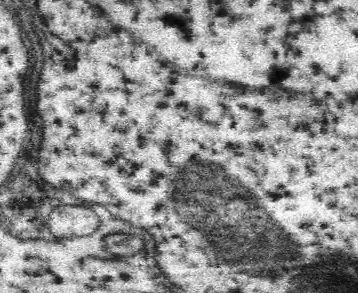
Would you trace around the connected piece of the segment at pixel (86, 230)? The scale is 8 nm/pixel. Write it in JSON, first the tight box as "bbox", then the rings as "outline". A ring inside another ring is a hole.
{"bbox":[50,206,101,238],"outline":[[[58,206],[50,216],[50,230],[56,238],[76,238],[94,234],[101,220],[95,210],[84,206]]]}

